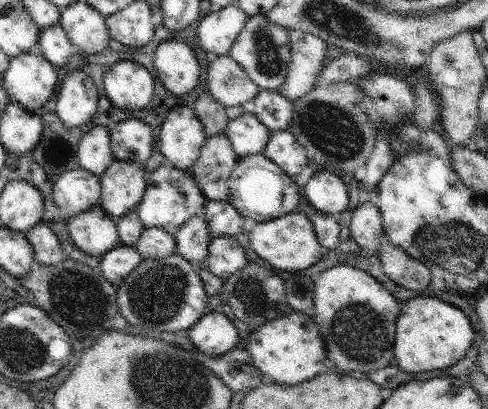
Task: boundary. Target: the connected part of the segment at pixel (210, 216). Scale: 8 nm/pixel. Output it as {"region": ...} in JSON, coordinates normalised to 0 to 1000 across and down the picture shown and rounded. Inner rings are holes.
{"region":[[[428,491],[418,504],[414,521],[422,528],[422,548],[434,582],[447,577],[475,577],[486,579],[500,570],[500,545],[504,535],[469,496],[469,491]]]}

